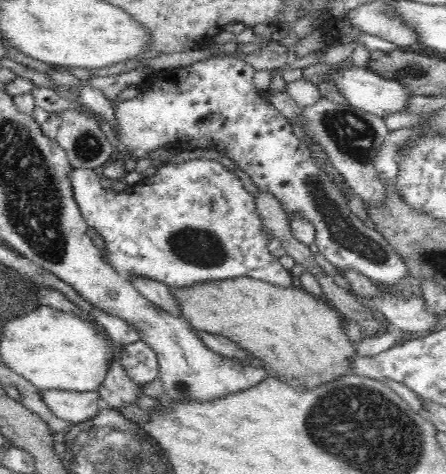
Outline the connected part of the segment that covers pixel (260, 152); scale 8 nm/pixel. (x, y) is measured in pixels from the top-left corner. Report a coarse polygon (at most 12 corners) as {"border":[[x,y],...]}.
{"border":[[242,58],[156,71],[115,101],[136,161],[216,150],[314,225],[336,269],[404,259],[353,216]]}

